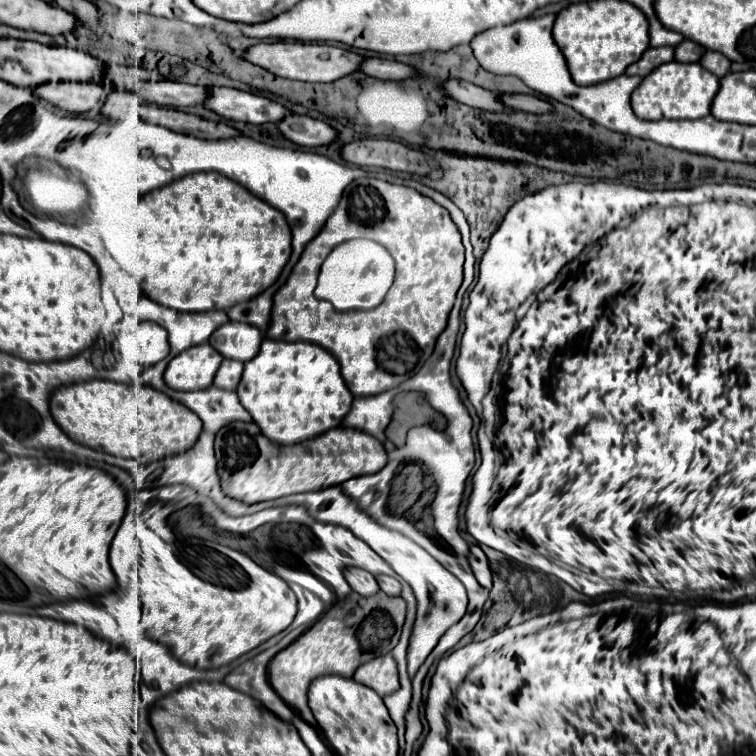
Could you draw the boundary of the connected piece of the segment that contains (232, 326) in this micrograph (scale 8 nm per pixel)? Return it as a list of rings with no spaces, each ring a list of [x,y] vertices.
[[[227,322],[219,326],[209,338],[209,344],[219,354],[241,362],[247,362],[253,356],[257,356],[261,342],[263,342],[263,332],[257,326],[243,322]]]

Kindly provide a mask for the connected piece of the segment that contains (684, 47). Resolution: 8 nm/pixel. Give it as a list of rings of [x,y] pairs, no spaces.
[[[683,40],[681,44],[675,46],[675,60],[677,62],[699,62],[703,52],[705,52],[703,46],[699,46],[691,40]]]

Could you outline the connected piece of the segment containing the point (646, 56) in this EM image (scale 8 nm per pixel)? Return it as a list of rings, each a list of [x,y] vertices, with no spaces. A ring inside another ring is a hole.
[[[661,46],[661,48],[647,48],[643,52],[643,56],[631,64],[625,74],[629,76],[647,76],[653,68],[657,68],[659,64],[665,64],[665,62],[671,62],[673,60],[673,48],[671,46]]]

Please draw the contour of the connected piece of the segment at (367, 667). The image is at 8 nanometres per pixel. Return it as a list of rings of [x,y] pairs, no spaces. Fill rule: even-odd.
[[[391,654],[373,658],[371,662],[357,668],[353,678],[369,688],[375,688],[379,696],[387,696],[399,688],[399,674],[397,674],[397,662]]]

